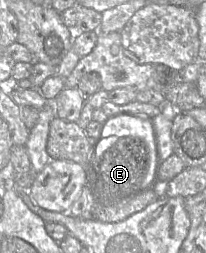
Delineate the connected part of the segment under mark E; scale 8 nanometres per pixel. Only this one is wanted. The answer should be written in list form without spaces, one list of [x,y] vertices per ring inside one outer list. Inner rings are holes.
[[[128,114],[111,116],[103,124],[101,137],[102,140],[96,148],[96,173],[92,177],[95,205],[111,206],[112,203],[120,202],[123,199],[155,187],[155,183],[151,182],[151,180],[154,177],[156,177],[156,179],[158,177],[160,159],[152,119],[141,119]],[[139,139],[145,141],[150,151],[150,166],[147,174],[145,174],[145,162],[137,162]]]

